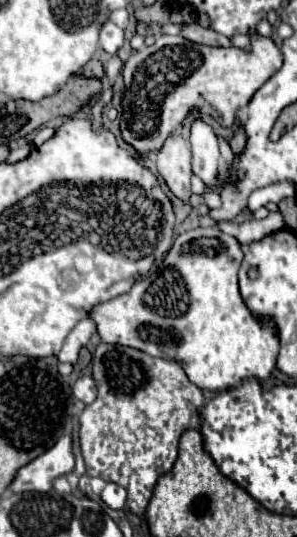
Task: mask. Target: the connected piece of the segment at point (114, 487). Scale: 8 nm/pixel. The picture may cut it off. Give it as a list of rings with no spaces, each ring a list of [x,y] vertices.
[[[107,483],[107,487],[101,493],[101,499],[111,507],[111,509],[125,509],[127,503],[127,491],[119,487],[117,483]]]

